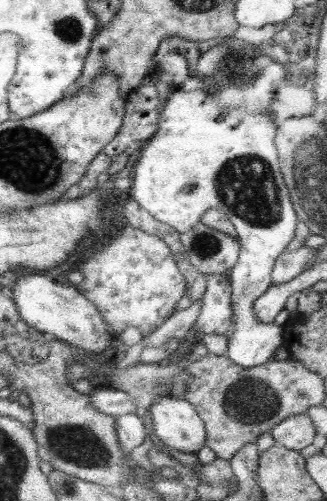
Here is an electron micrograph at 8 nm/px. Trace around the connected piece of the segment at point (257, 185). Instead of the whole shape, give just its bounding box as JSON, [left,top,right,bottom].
[131,56,299,368]

